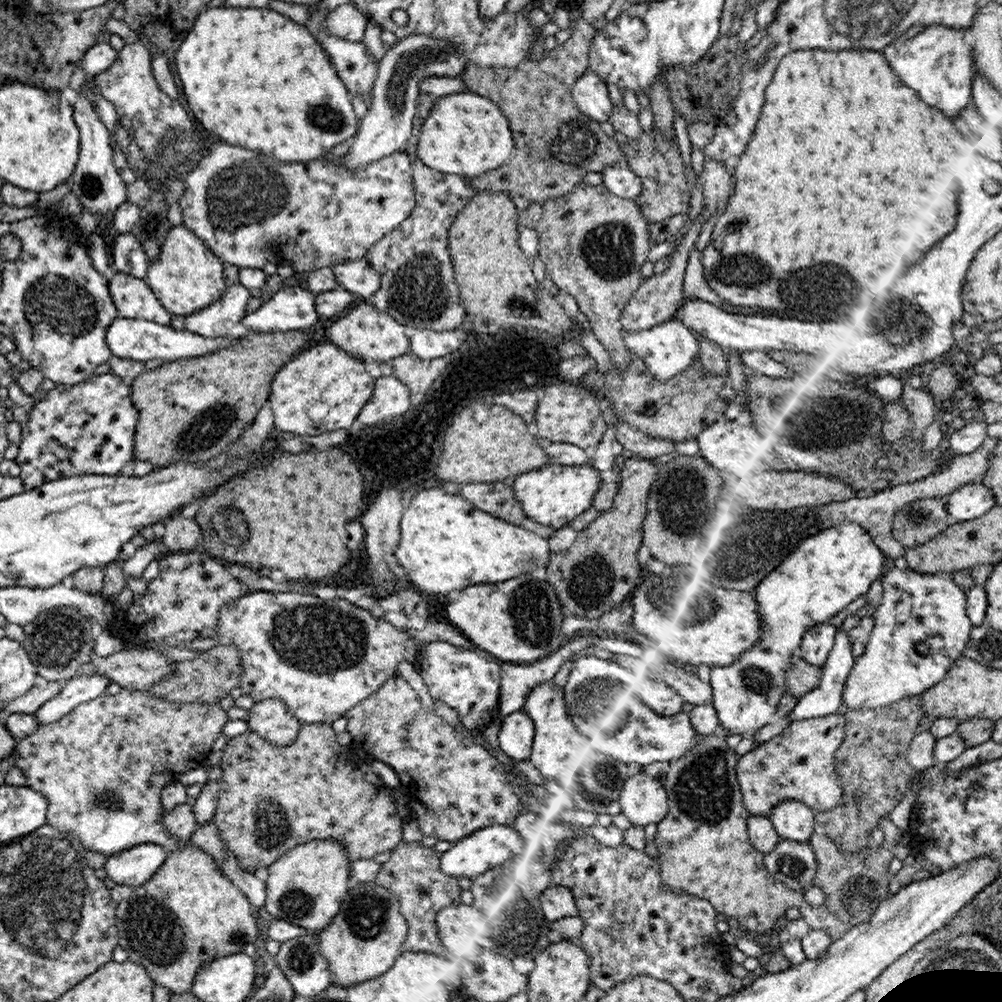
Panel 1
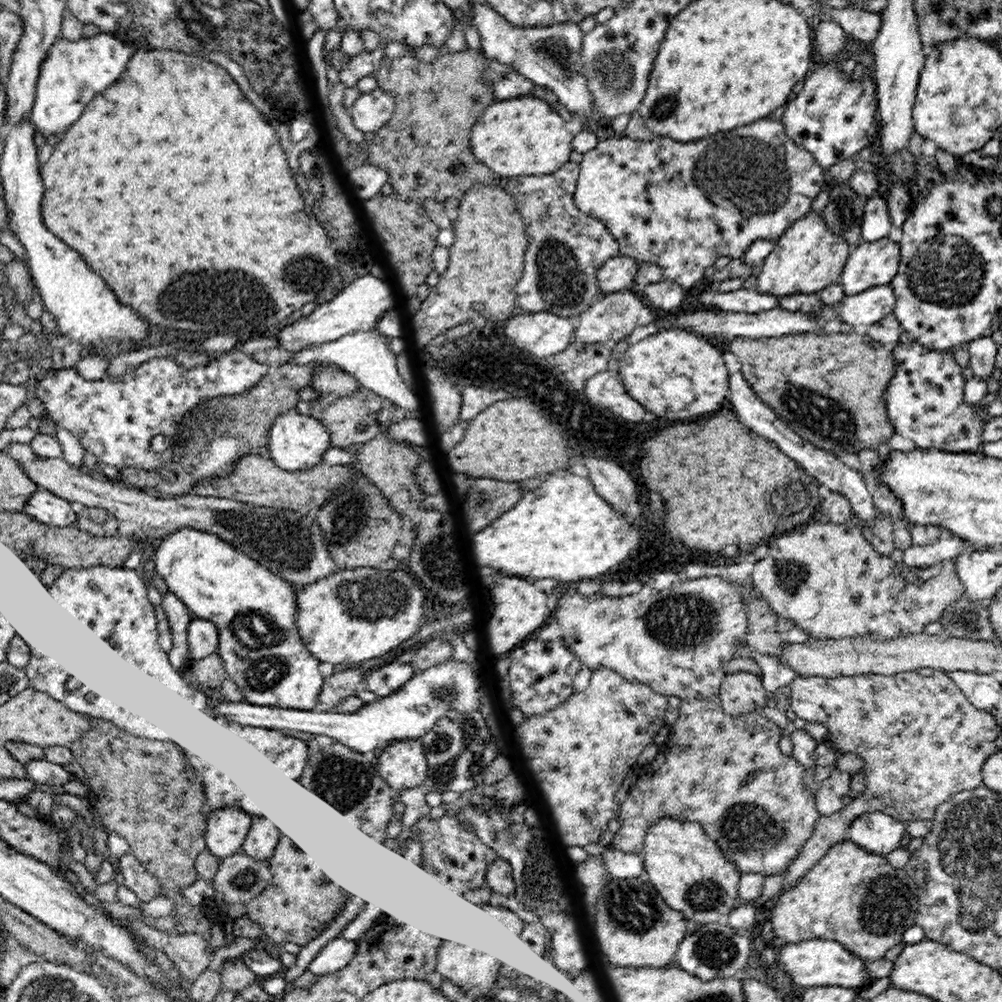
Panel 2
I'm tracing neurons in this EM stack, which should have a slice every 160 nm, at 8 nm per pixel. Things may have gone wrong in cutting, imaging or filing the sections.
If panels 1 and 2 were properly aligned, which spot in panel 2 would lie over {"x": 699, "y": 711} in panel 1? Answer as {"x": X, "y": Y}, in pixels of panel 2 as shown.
{"x": 334, "y": 700}

